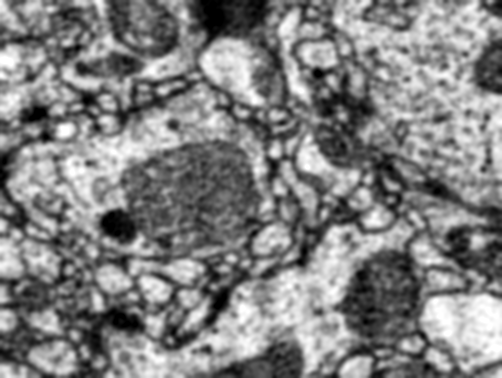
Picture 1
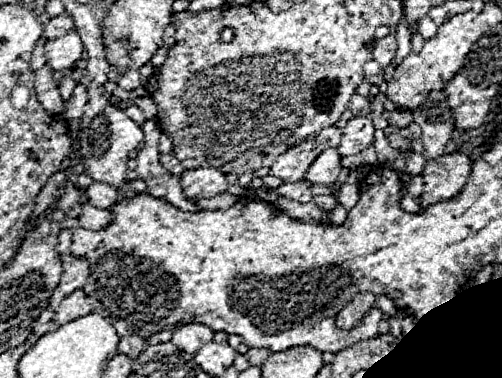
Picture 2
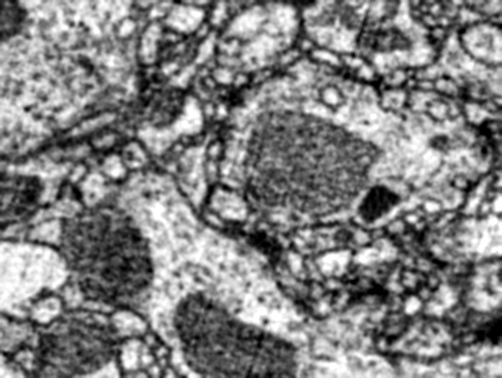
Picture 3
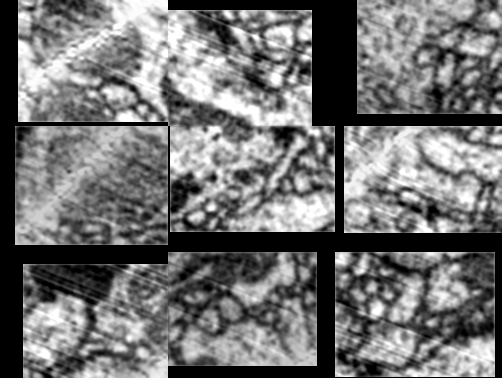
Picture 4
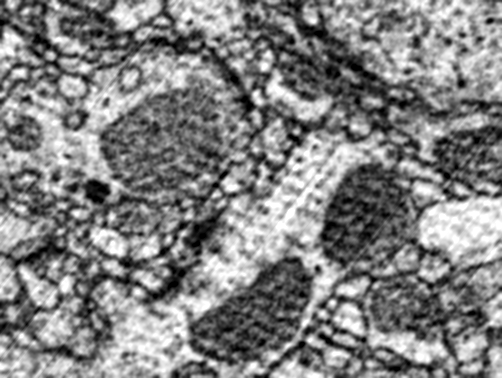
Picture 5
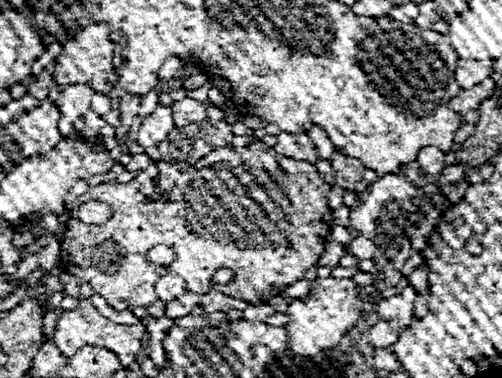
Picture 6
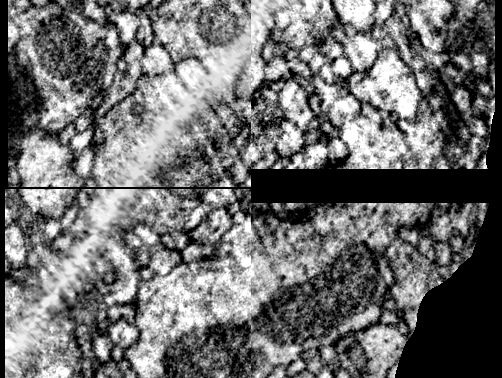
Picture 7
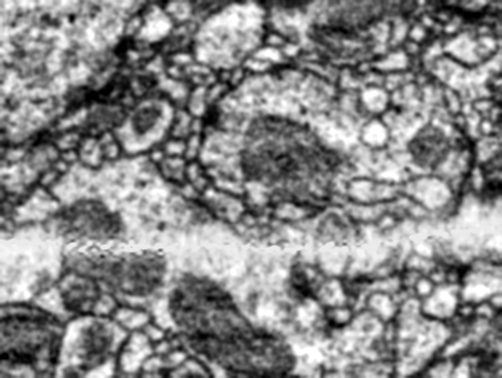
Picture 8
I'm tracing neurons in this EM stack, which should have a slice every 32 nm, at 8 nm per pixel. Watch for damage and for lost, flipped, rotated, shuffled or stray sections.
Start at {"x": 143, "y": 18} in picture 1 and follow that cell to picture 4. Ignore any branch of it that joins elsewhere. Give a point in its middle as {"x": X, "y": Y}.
{"x": 157, "y": 301}

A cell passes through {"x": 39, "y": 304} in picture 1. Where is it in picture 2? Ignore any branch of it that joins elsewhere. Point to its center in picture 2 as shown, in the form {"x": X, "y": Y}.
{"x": 434, "y": 116}

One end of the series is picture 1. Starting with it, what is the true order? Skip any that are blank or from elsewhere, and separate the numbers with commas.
1, 2, 3, 4, 5, 6, 7, 8

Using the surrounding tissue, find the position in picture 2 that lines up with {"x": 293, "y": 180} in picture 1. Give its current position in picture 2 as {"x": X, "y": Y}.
{"x": 151, "y": 144}

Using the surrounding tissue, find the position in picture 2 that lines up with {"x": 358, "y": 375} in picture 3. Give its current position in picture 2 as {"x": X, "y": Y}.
{"x": 408, "y": 248}

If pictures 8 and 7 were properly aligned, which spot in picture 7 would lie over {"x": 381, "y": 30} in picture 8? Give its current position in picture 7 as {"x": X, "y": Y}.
{"x": 91, "y": 33}

